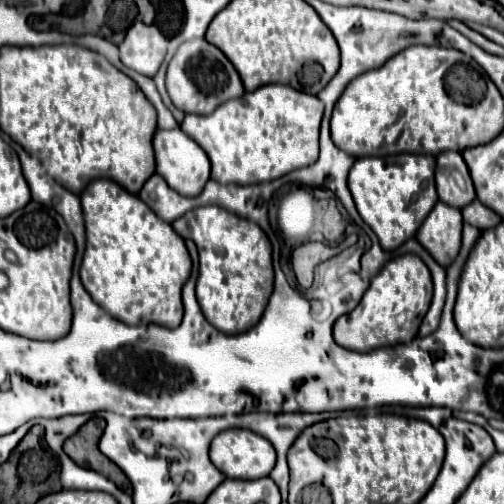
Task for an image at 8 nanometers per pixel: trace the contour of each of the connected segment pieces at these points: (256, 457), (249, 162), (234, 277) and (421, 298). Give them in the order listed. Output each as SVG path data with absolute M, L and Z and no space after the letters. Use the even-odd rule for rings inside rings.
M226 429L218 433L210 443L210 461L226 475L226 477L242 477L242 479L254 479L254 477L266 477L274 469L276 463L276 451L268 439L264 439L258 433L252 433L248 429Z
M264 85L252 93L246 93L240 99L232 99L222 103L210 115L186 115L182 121L182 129L206 151L212 163L212 179L220 183L238 183L252 185L274 181L294 169L308 167L318 159L318 131L320 119L324 113L324 105L318 97L292 89L290 85Z
M218 205L188 211L172 223L182 237L192 237L200 253L196 297L204 317L222 333L248 331L260 319L272 293L272 247L264 231ZM180 223L186 223L184 227ZM226 265L226 271L224 271Z
M406 253L388 261L378 275L370 279L370 285L358 303L358 307L336 321L336 339L338 345L352 351L372 351L378 347L390 347L412 339L422 321L422 315L430 307L432 299L432 277L424 261Z

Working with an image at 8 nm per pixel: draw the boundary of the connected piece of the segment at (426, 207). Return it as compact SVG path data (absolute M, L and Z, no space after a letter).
M398 153L388 157L360 157L348 175L348 187L360 217L378 235L382 249L392 251L414 237L436 203L434 157L418 153Z

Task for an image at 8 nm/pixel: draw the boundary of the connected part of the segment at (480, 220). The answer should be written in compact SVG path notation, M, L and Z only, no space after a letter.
M474 199L466 207L462 207L462 215L464 215L466 223L470 223L478 229L490 229L500 223L500 217L490 207L482 205L478 199Z

